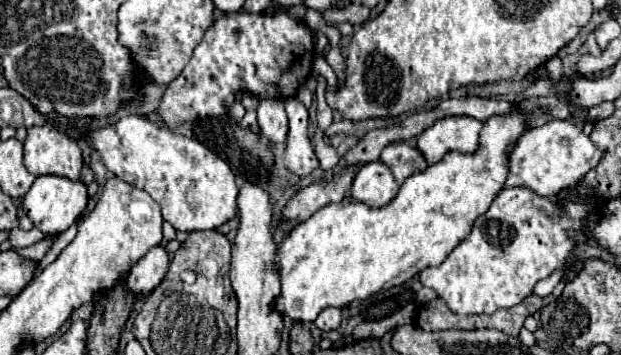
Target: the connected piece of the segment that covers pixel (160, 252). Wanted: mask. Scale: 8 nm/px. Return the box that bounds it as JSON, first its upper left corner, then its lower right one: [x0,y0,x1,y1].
[125,247,169,297]

